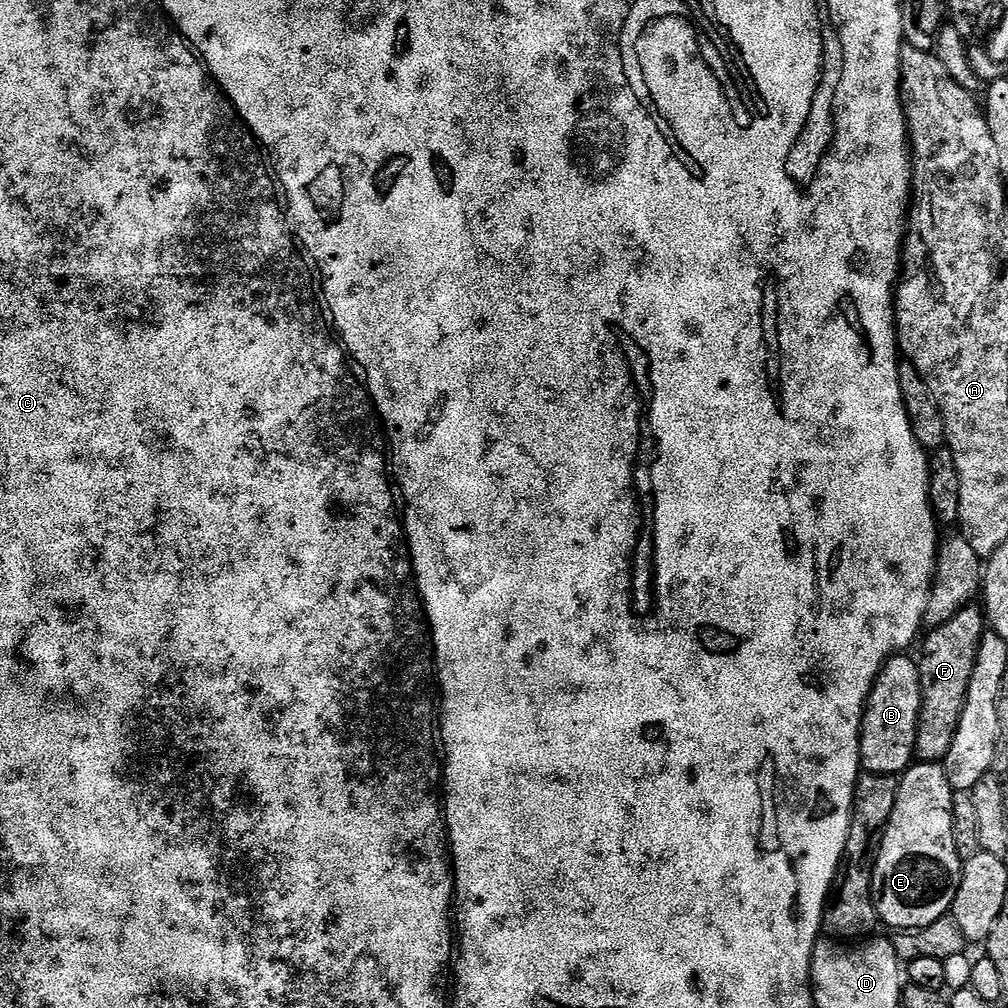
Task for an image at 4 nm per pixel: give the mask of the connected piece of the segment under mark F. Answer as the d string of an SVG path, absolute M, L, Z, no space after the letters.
M979 607L963 608L950 622L931 629L923 637L919 645L920 685L922 686L922 706L920 721L916 731L916 755L920 762L943 762L950 746L954 742L954 734L958 730L958 722L962 718L962 710L966 702L966 694L970 686L970 674L974 674L976 651L986 631L986 616Z

